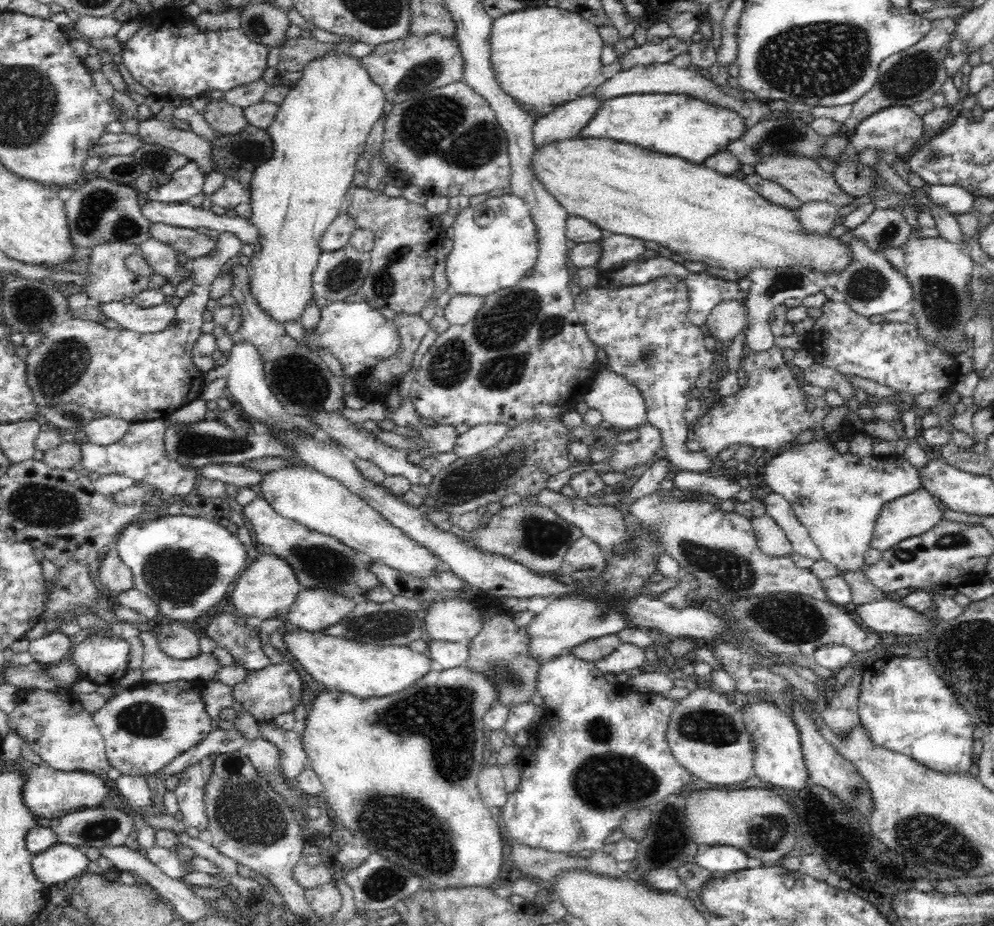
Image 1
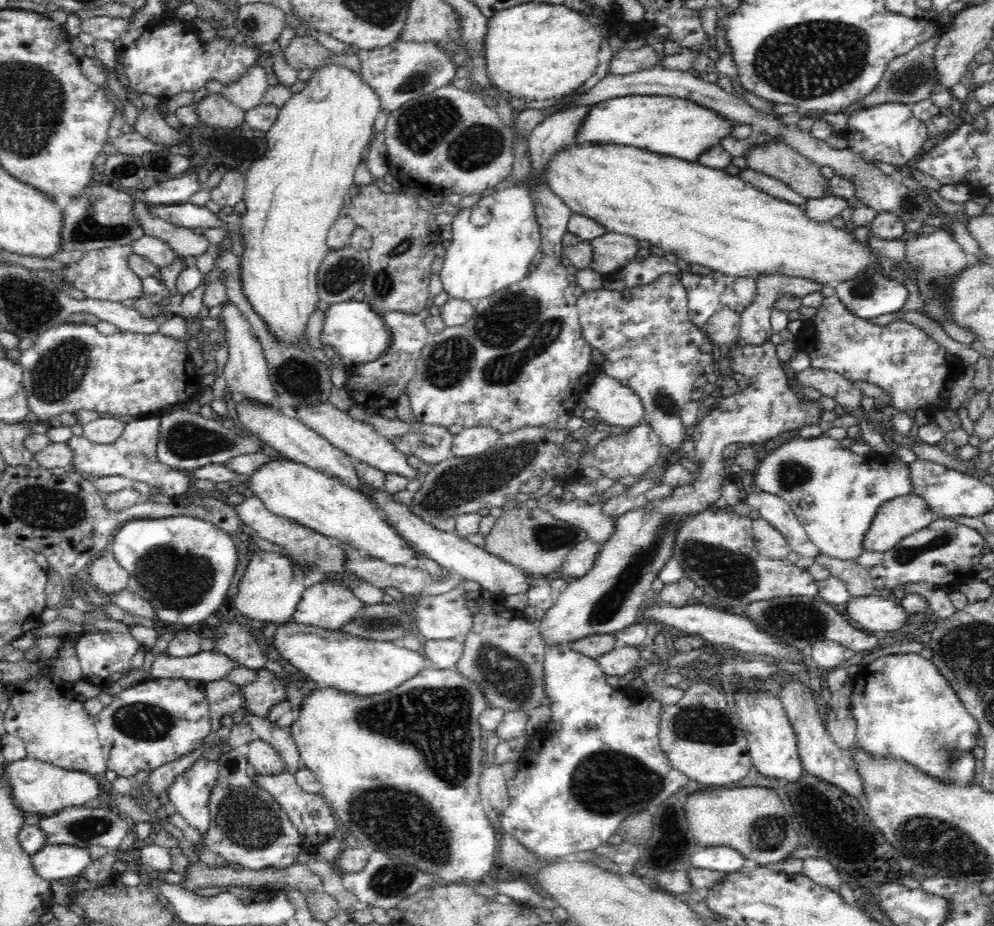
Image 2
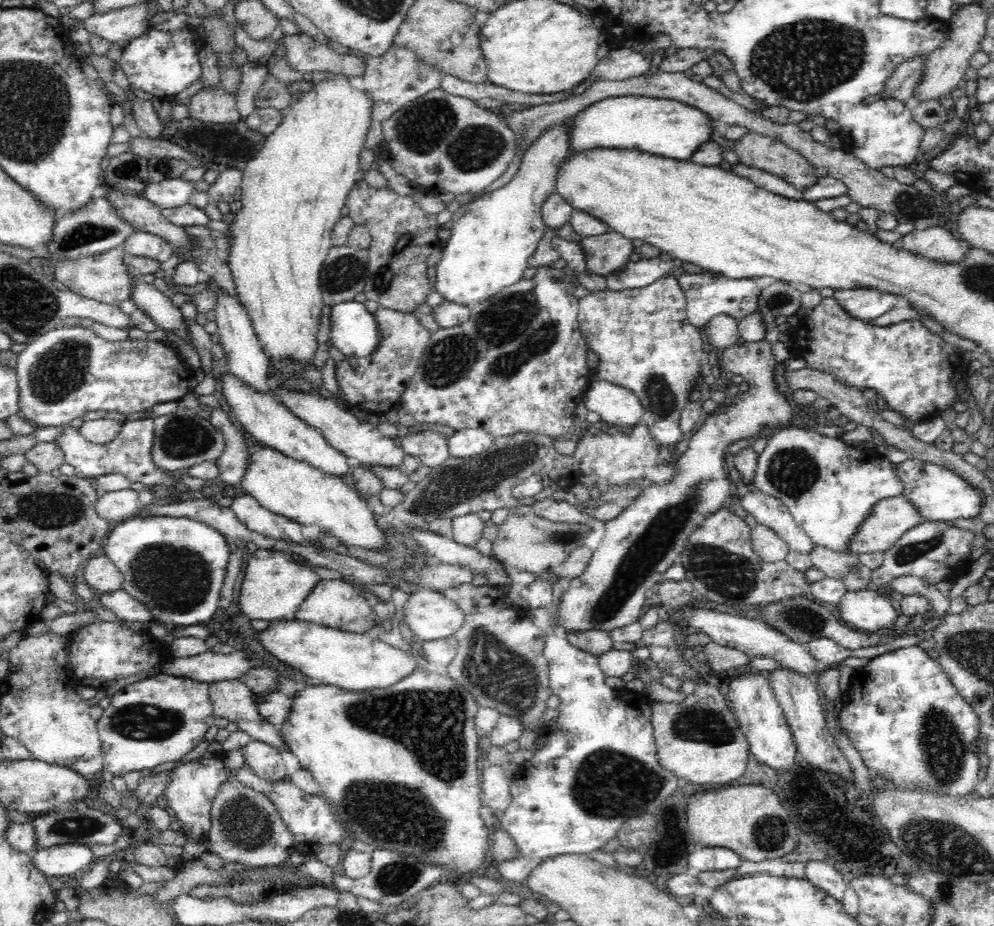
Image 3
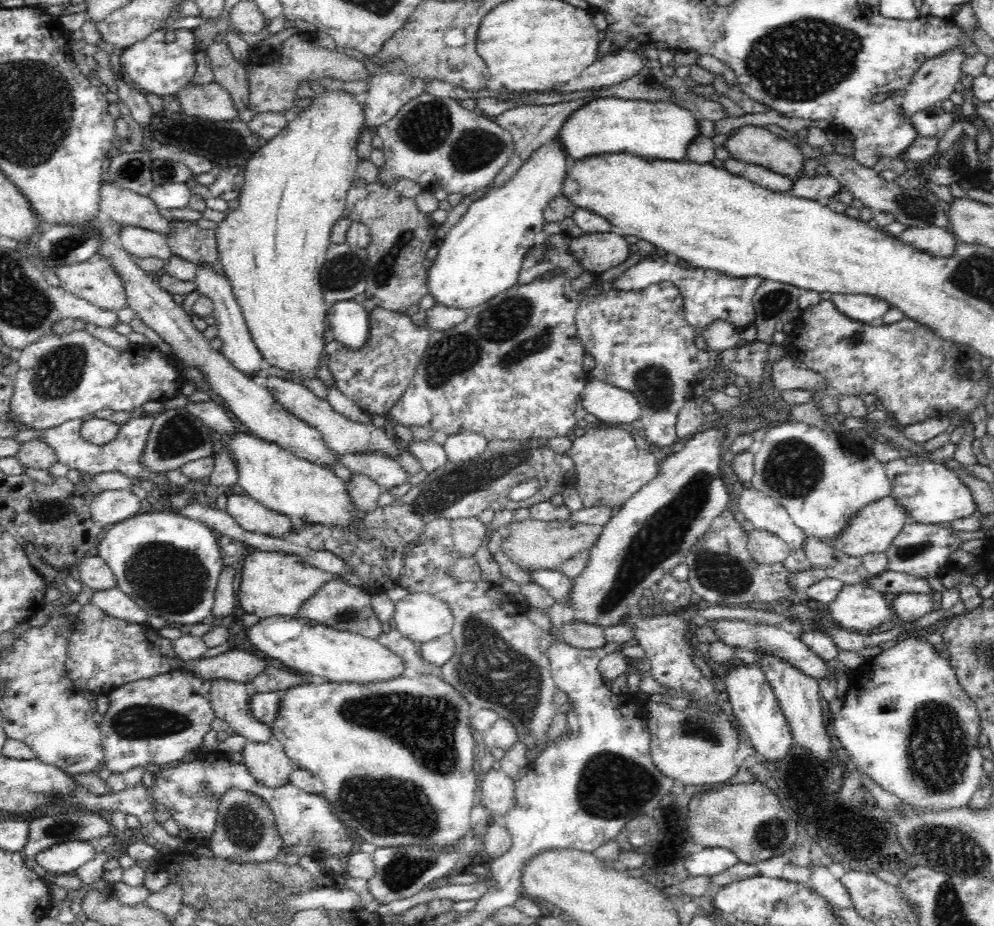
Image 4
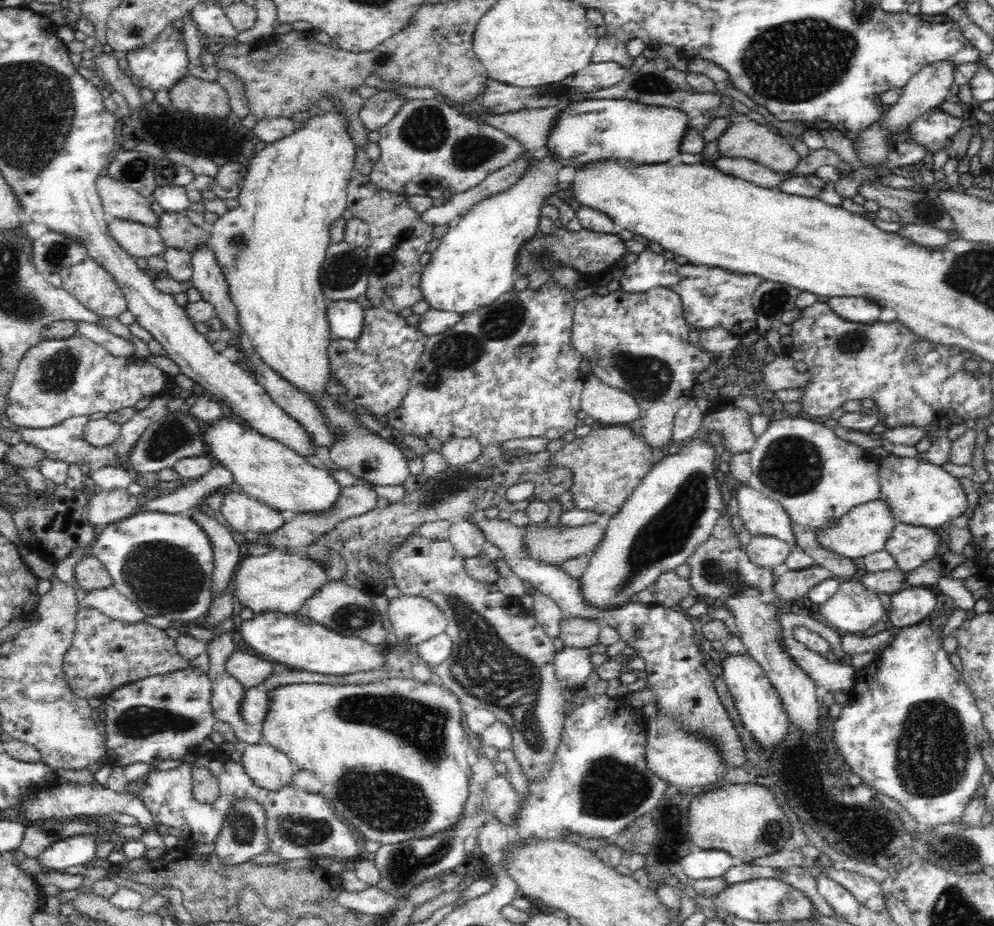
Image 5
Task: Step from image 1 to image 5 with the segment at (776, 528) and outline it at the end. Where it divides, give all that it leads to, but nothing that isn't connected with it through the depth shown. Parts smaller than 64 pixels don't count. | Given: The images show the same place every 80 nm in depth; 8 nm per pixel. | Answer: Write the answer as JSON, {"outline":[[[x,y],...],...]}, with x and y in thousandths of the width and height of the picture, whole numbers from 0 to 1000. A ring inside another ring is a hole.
{"outline":[[[772,578],[756,579],[751,592],[755,607],[765,613],[779,613],[787,616],[796,590],[787,582]]]}

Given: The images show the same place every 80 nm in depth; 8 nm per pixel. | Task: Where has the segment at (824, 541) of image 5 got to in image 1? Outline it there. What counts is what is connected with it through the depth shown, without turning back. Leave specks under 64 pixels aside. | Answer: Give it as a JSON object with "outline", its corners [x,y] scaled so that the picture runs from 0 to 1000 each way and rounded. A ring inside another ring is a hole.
{"outline":[[[926,527],[916,533],[911,533],[898,542],[889,544],[883,563],[879,570],[879,579],[875,590],[887,596],[900,591],[907,583],[932,577],[940,568],[950,560],[950,552],[947,544],[944,544],[936,531]]]}

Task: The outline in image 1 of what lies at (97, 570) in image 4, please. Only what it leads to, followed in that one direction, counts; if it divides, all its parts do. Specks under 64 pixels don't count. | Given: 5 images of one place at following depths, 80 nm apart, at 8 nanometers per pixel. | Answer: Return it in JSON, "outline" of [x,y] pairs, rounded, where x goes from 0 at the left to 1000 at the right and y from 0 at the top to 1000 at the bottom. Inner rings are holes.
{"outline":[[[114,589],[110,591],[99,612],[99,626],[105,635],[114,640],[123,640],[135,635],[133,617],[126,610]]]}

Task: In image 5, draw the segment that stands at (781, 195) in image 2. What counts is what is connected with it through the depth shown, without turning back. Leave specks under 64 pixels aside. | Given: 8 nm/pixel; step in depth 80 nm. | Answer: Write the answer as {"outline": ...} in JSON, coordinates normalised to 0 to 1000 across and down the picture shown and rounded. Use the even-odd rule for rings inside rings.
{"outline":[[[725,167],[722,172],[717,173],[716,179],[728,188],[738,189],[740,192],[747,192],[753,197],[775,204],[785,203],[786,197],[794,191],[793,187],[779,186],[751,171],[736,171]]]}

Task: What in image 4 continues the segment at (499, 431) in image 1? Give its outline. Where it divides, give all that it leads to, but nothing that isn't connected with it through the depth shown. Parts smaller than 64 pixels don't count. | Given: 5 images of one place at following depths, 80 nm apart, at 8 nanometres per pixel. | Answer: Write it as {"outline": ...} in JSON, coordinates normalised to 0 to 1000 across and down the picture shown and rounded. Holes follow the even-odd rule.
{"outline":[[[465,467],[452,471],[446,479],[450,498],[466,499],[480,495],[489,486],[491,475],[478,467]]]}

